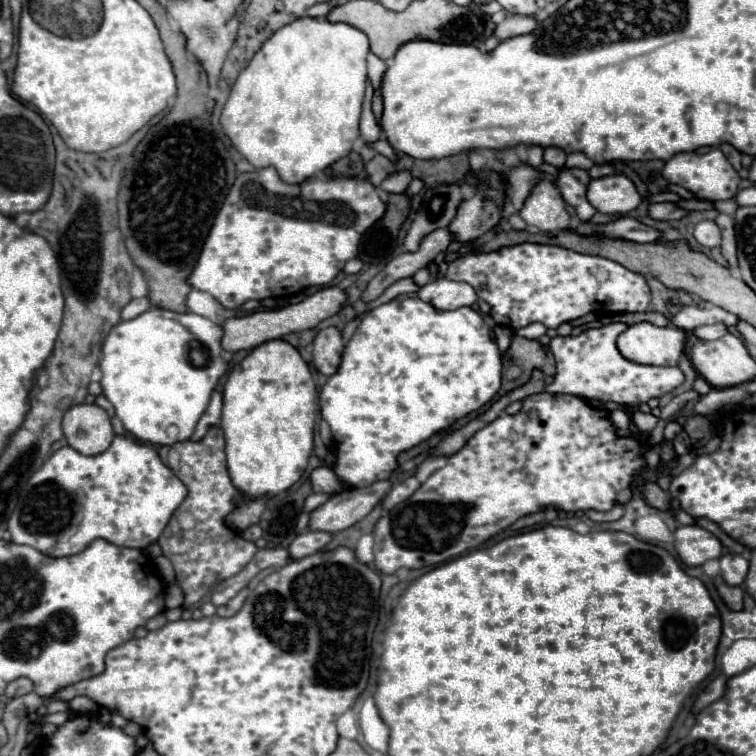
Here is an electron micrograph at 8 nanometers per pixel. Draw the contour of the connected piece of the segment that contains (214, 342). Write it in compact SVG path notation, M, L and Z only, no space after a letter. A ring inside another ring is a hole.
M150 309L136 319L122 321L102 343L104 359L102 369L102 389L106 399L114 405L118 419L134 437L148 441L152 445L174 445L178 441L188 441L200 421L202 413L210 403L210 395L216 389L220 377L224 377L232 353L222 349L222 325L200 317L196 313L174 313L168 309ZM174 321L182 325L182 337L174 333Z

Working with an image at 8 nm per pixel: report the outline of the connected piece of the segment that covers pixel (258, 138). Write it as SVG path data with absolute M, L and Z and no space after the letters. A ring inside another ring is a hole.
M302 17L284 25L238 75L220 117L224 133L254 167L274 167L286 183L300 183L314 173L328 169L338 159L346 157L352 151L350 141L358 139L368 51L368 37L352 25L312 17Z

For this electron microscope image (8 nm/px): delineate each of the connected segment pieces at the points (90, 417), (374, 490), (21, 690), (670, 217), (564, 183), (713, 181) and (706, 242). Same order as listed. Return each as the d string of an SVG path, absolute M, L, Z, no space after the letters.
M74 405L66 411L62 429L72 449L82 455L100 455L114 439L108 413L98 405Z
M376 481L362 489L332 495L324 505L312 511L308 529L338 533L352 527L388 495L390 487L392 487L390 481Z
M20 677L20 679L16 679L16 681L12 681L8 687L6 687L6 691L4 691L4 695L8 697L8 699L12 699L12 697L20 697L20 695L26 695L26 693L30 693L32 691L32 681L28 679L28 677Z
M654 203L648 207L648 215L656 221L674 221L686 215L684 209L676 207L674 203Z
M562 169L558 173L558 187L562 191L562 197L568 205L576 209L576 215L580 221L590 221L590 217L596 213L596 209L586 199L586 189L590 183L590 175L584 169Z
M710 149L708 153L678 153L670 161L666 161L662 169L662 177L668 183L676 183L692 191L698 199L704 201L722 201L722 199L732 199L738 193L738 183L740 175L734 171L734 167L728 163L724 153L720 149Z
M700 221L694 229L694 237L702 247L720 247L720 229L714 221Z

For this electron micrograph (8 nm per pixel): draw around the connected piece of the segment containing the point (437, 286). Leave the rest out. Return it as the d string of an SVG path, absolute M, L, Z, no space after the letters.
M446 277L426 283L418 291L418 297L422 301L432 303L440 311L450 311L450 309L458 309L458 307L466 307L466 305L472 307L478 299L472 285L448 281Z

